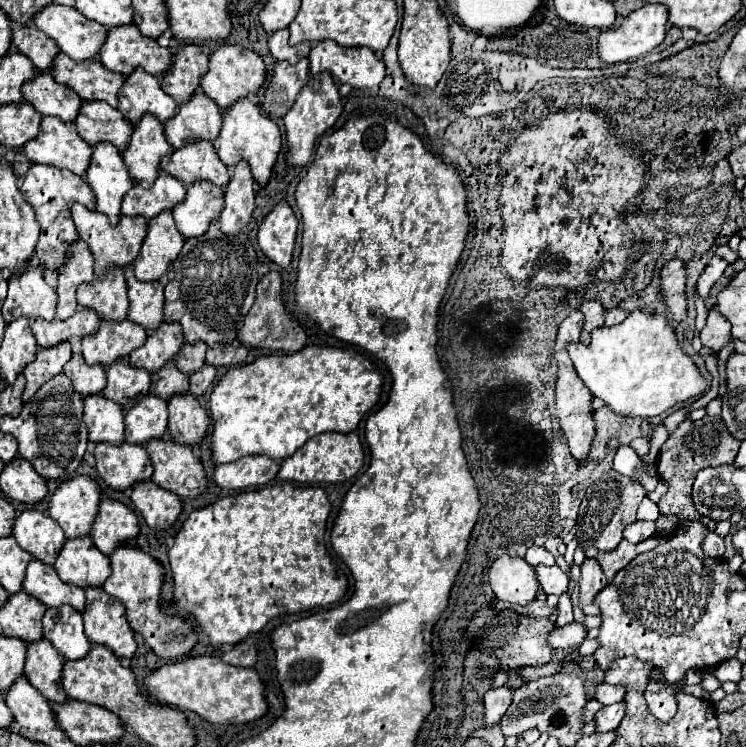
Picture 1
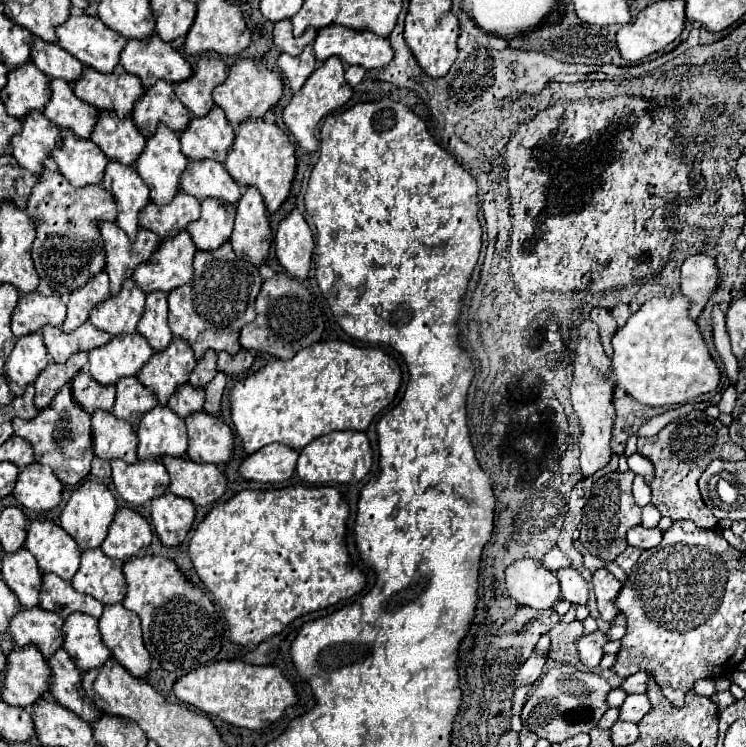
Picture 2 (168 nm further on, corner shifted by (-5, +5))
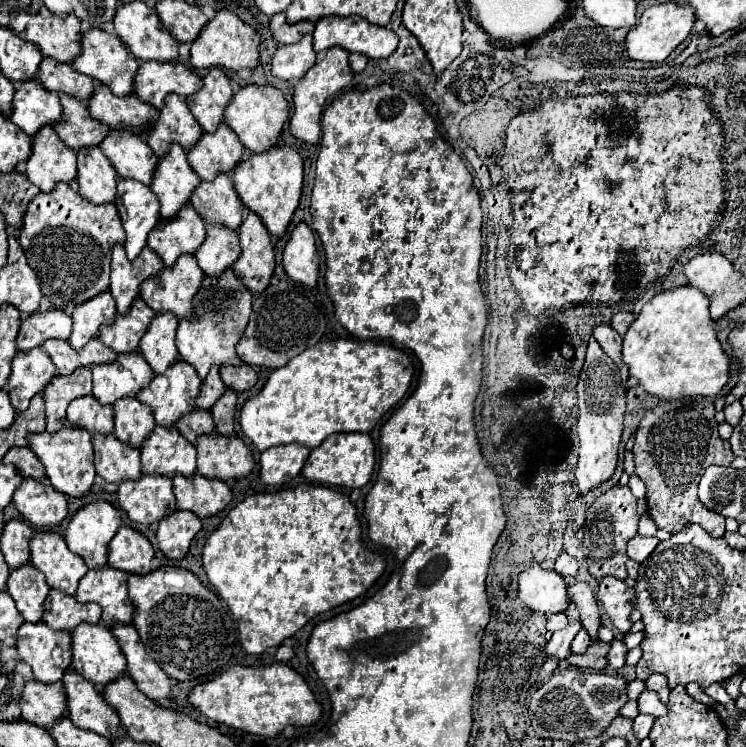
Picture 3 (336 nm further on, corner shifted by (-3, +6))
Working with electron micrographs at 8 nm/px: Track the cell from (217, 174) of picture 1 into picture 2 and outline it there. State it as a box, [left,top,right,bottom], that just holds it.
[179,160,241,204]

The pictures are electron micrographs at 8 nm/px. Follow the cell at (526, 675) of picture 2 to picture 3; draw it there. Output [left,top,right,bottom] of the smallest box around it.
[545,621,581,659]

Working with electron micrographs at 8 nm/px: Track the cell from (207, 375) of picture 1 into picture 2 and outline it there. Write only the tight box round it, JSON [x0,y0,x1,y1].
[205,372,227,414]

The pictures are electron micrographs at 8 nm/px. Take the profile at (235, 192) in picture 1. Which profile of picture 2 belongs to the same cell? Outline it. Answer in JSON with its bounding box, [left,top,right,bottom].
[231,186,273,266]

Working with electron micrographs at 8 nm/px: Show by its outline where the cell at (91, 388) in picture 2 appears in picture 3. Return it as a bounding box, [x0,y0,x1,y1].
[67,395,113,433]

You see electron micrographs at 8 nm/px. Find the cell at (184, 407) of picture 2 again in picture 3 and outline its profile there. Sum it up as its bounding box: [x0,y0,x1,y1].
[177,409,215,445]

